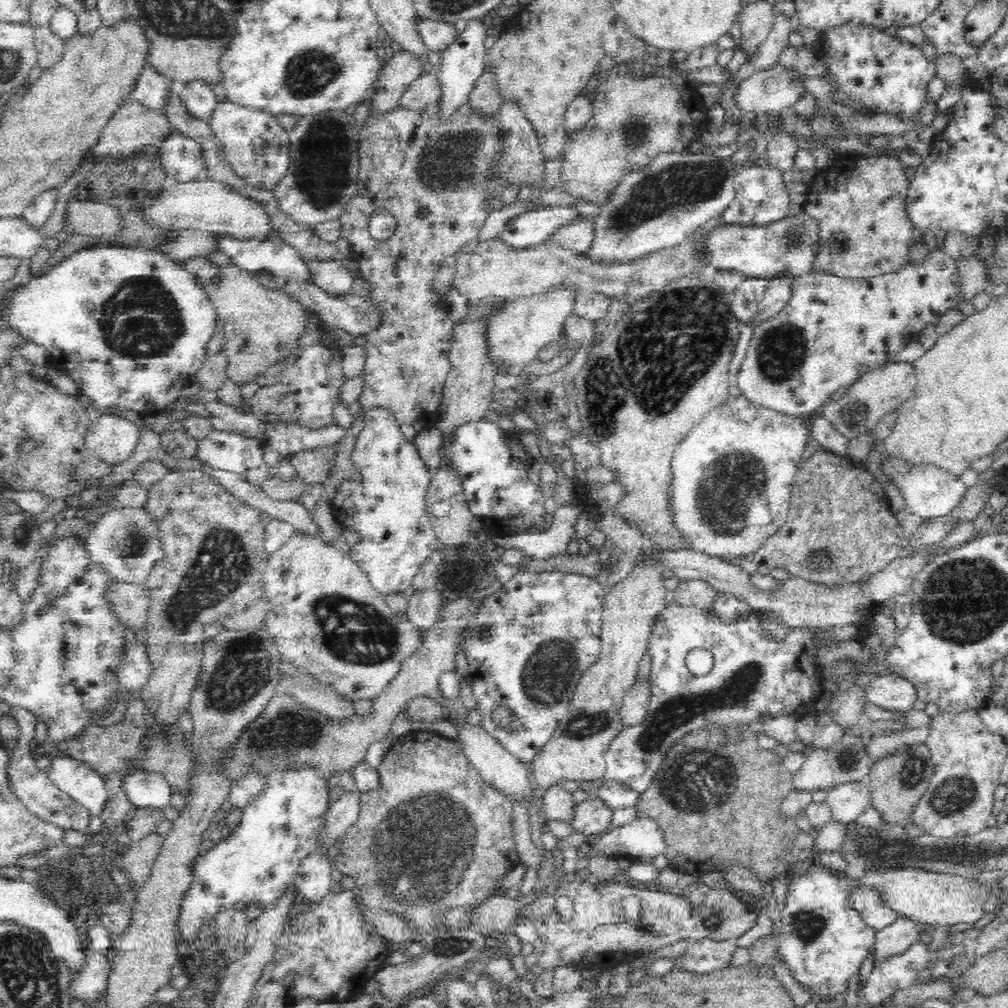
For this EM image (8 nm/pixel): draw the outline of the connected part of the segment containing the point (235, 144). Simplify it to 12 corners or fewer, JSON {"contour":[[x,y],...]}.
{"contour":[[226,99],[208,121],[236,174],[274,190],[290,166],[275,115]]}

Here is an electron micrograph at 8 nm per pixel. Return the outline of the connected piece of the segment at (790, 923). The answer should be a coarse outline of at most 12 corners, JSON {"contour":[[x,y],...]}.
{"contour":[[795,876],[780,955],[811,994],[845,991],[874,946],[855,881]]}

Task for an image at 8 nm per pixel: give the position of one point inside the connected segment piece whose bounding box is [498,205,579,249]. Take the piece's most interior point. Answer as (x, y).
(535, 227)

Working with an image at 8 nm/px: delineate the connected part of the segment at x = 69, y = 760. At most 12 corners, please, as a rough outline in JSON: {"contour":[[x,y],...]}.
{"contour":[[54,754],[47,777],[91,816],[110,802],[105,775]]}

